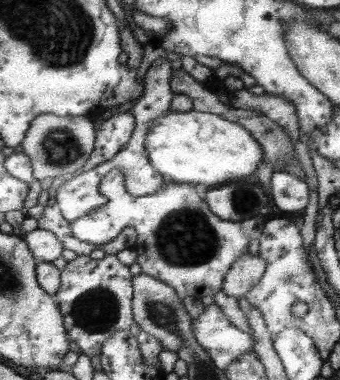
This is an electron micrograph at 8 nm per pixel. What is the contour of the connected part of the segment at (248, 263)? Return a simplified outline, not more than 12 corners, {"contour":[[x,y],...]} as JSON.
{"contour":[[246,253],[226,277],[224,293],[246,297],[268,271]]}

